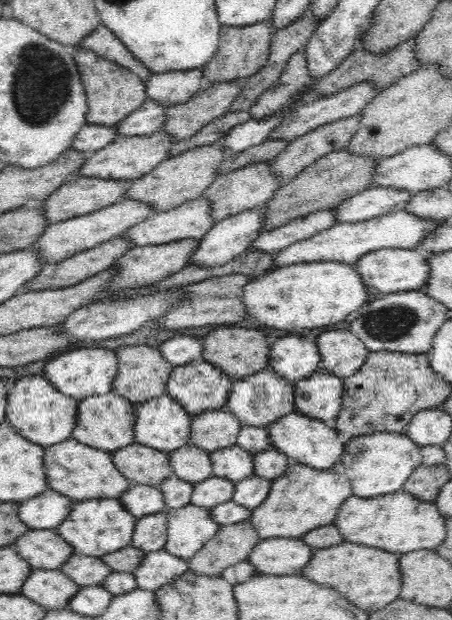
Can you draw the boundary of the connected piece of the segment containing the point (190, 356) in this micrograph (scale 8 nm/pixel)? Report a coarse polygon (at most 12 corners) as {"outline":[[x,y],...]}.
{"outline":[[178,336],[157,344],[174,366],[198,360],[203,341]]}

